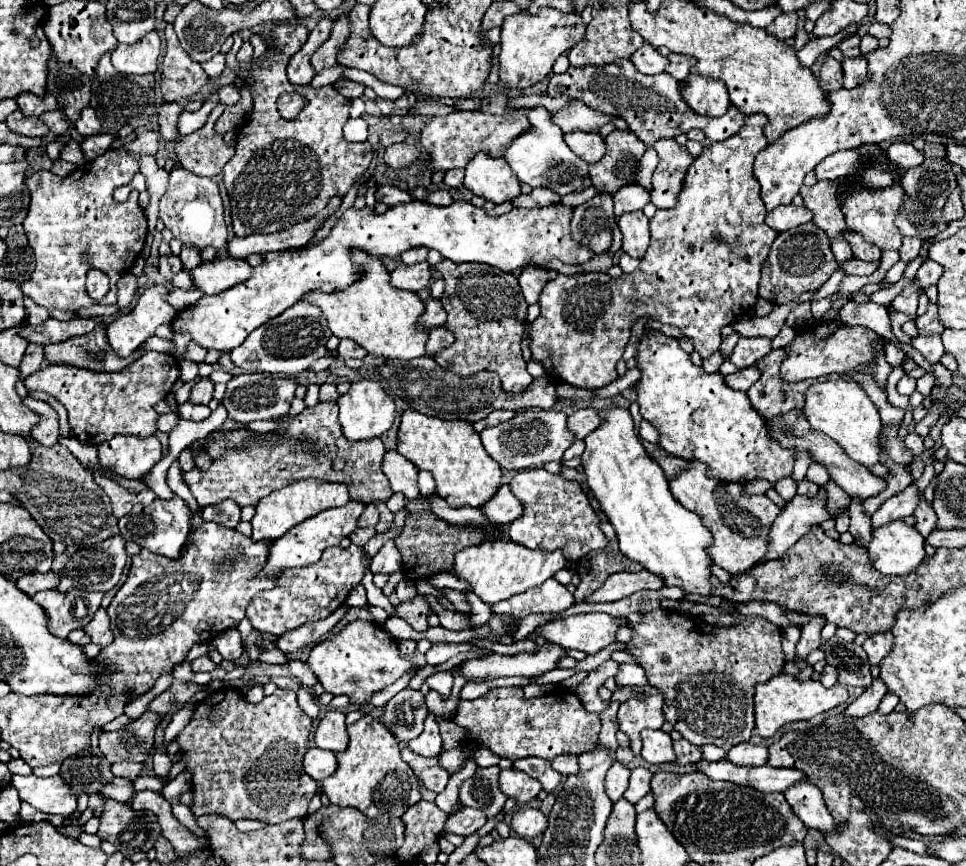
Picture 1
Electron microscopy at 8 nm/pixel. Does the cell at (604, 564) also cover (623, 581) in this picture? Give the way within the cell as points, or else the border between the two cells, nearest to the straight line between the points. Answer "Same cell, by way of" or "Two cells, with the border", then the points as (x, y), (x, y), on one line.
Two cells, with the border (586, 601), (586, 598), (591, 596), (598, 588), (601, 588), (602, 584), (612, 574), (621, 571), (636, 573), (643, 570), (643, 568)

